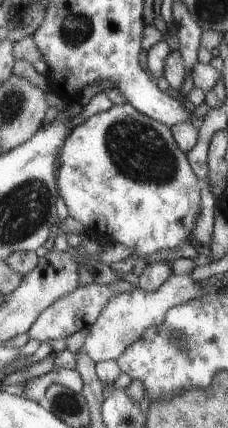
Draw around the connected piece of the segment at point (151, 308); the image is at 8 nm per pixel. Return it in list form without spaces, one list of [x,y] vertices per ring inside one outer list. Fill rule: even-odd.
[[[174,274],[156,290],[148,292],[134,288],[114,295],[100,311],[98,318],[88,327],[88,335],[82,350],[94,362],[116,360],[133,342],[143,339],[143,332],[149,326],[161,325],[169,308],[199,297],[201,294],[200,282],[194,282],[191,274],[184,276]]]

